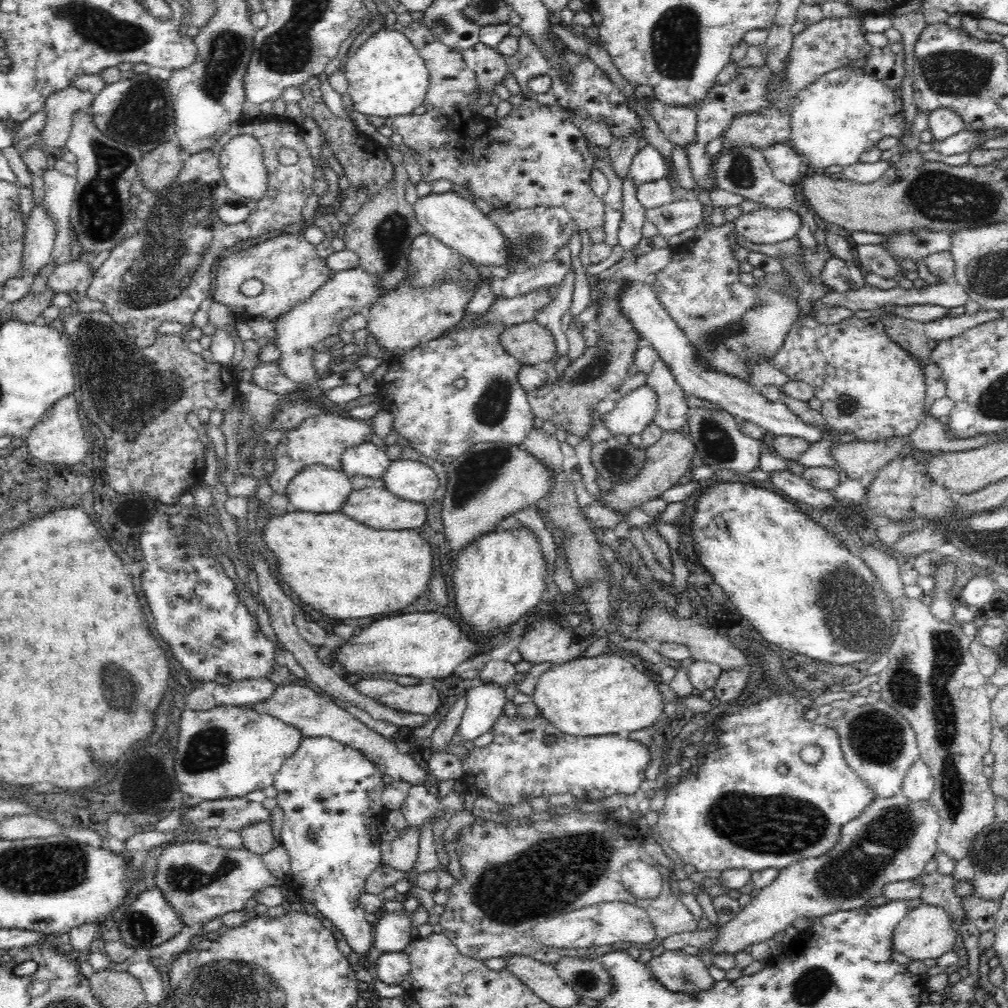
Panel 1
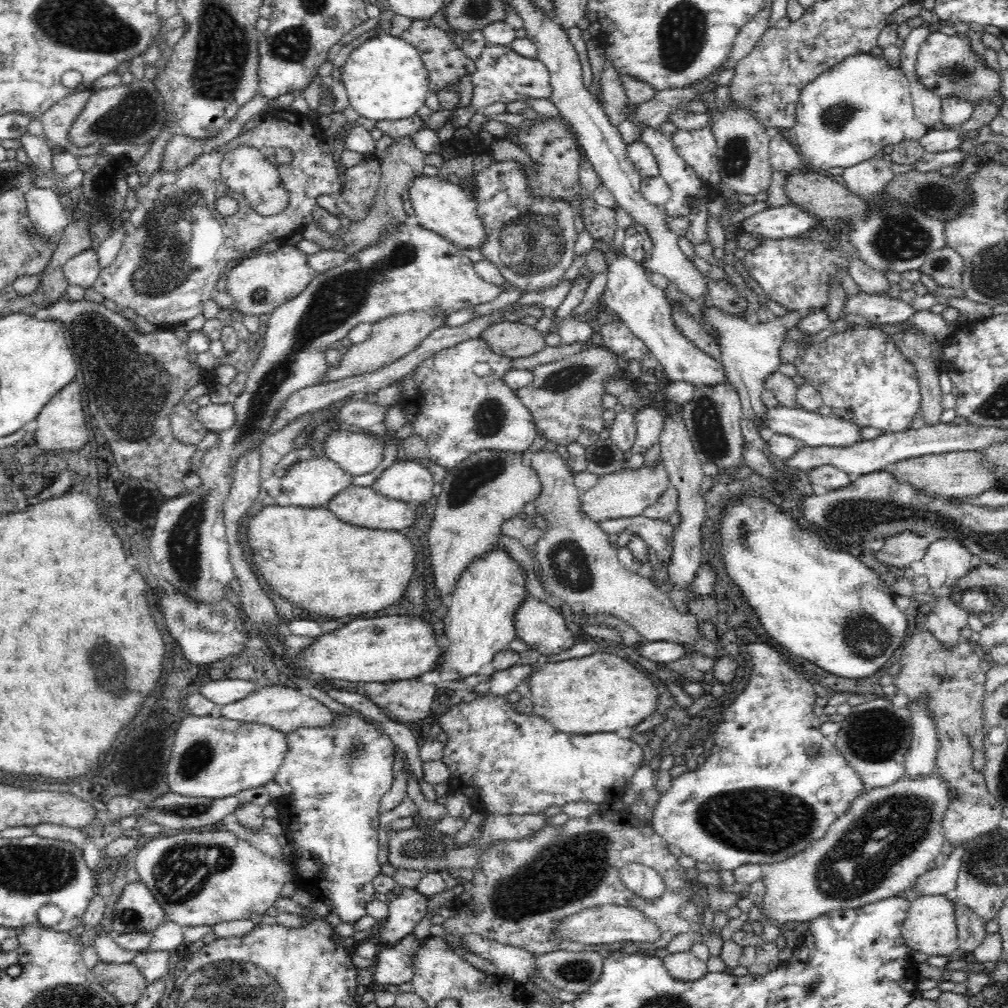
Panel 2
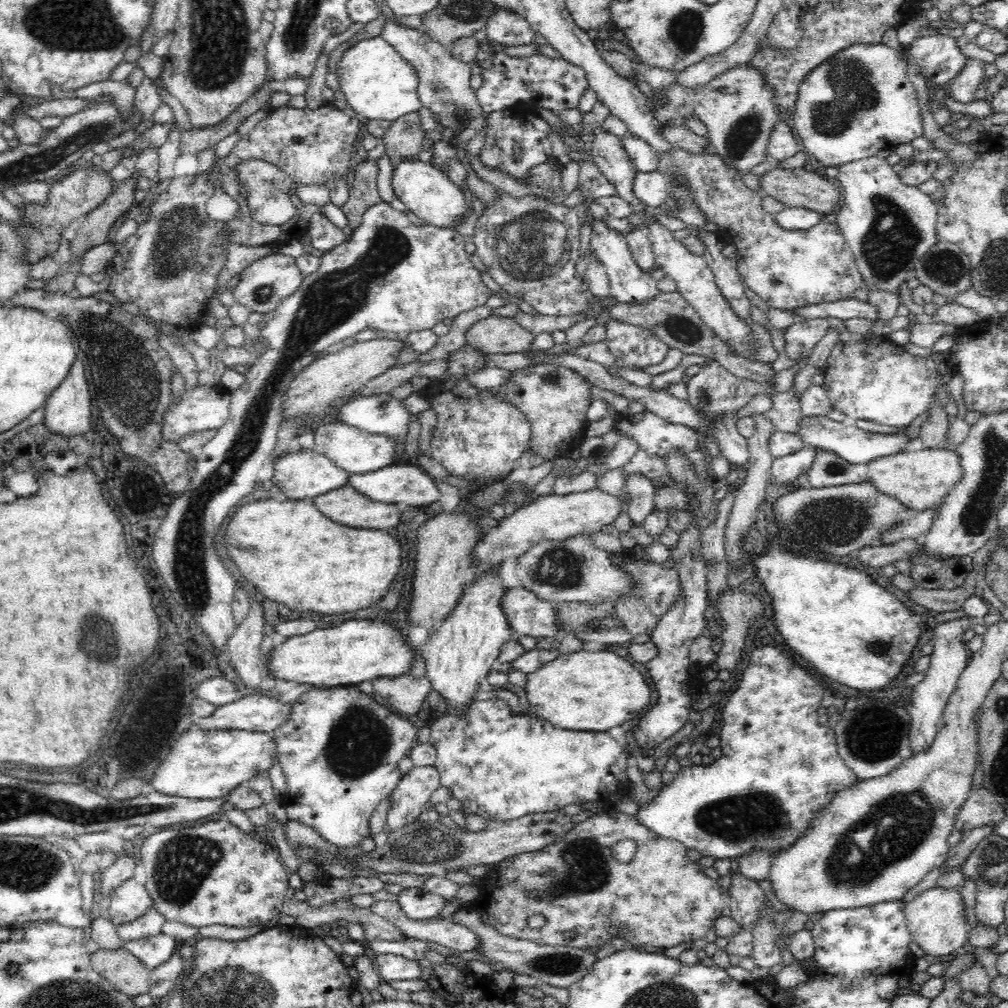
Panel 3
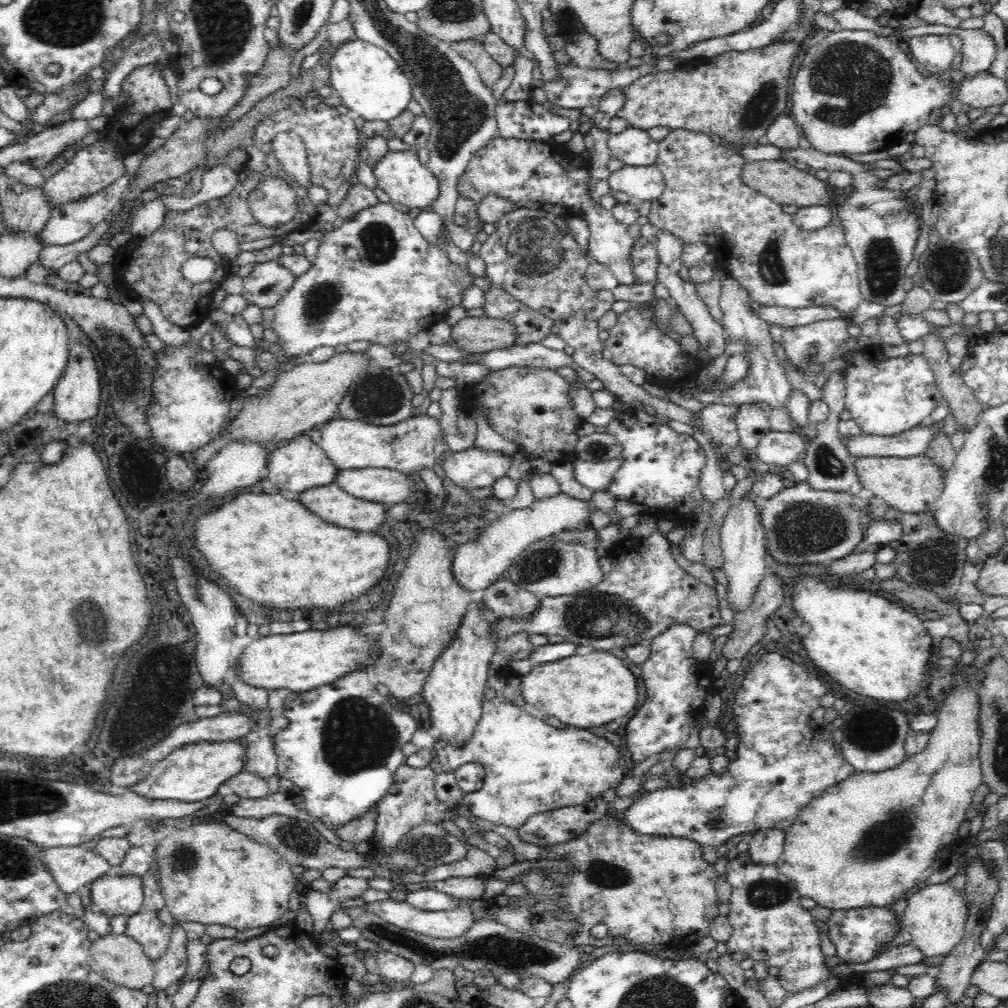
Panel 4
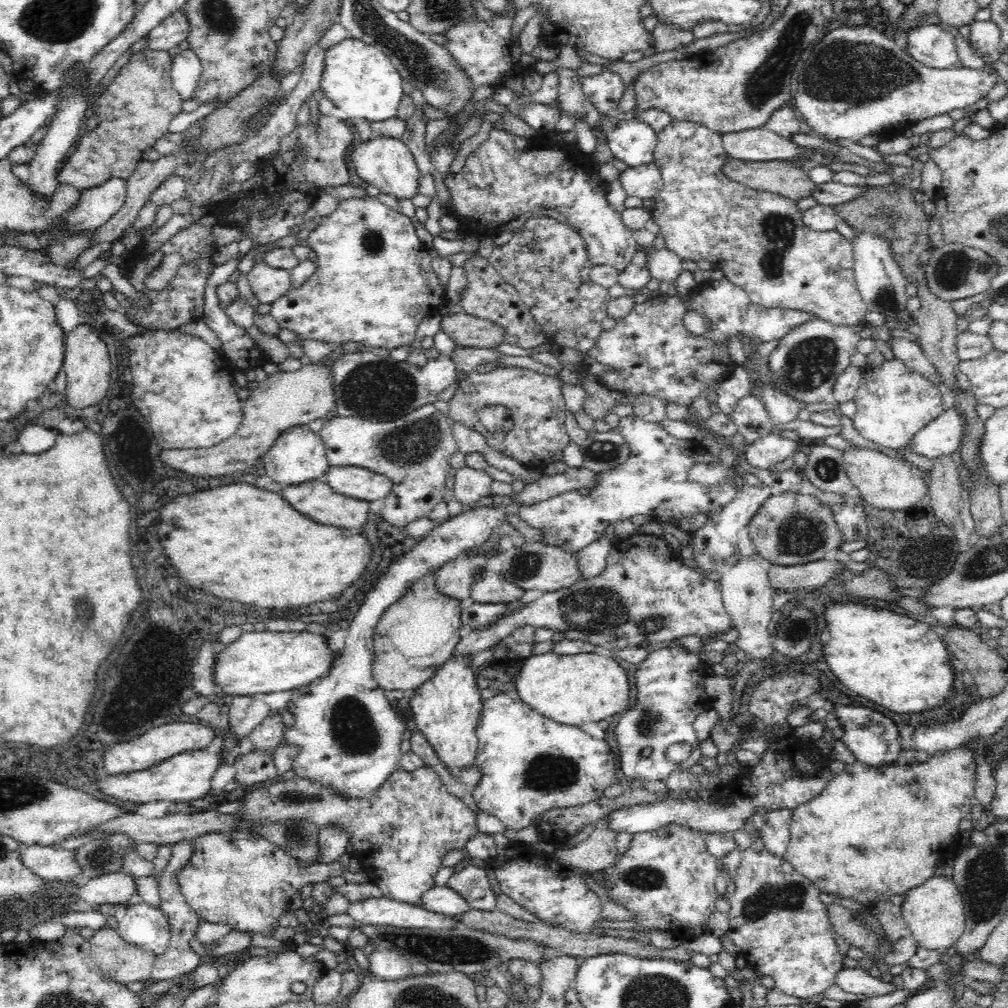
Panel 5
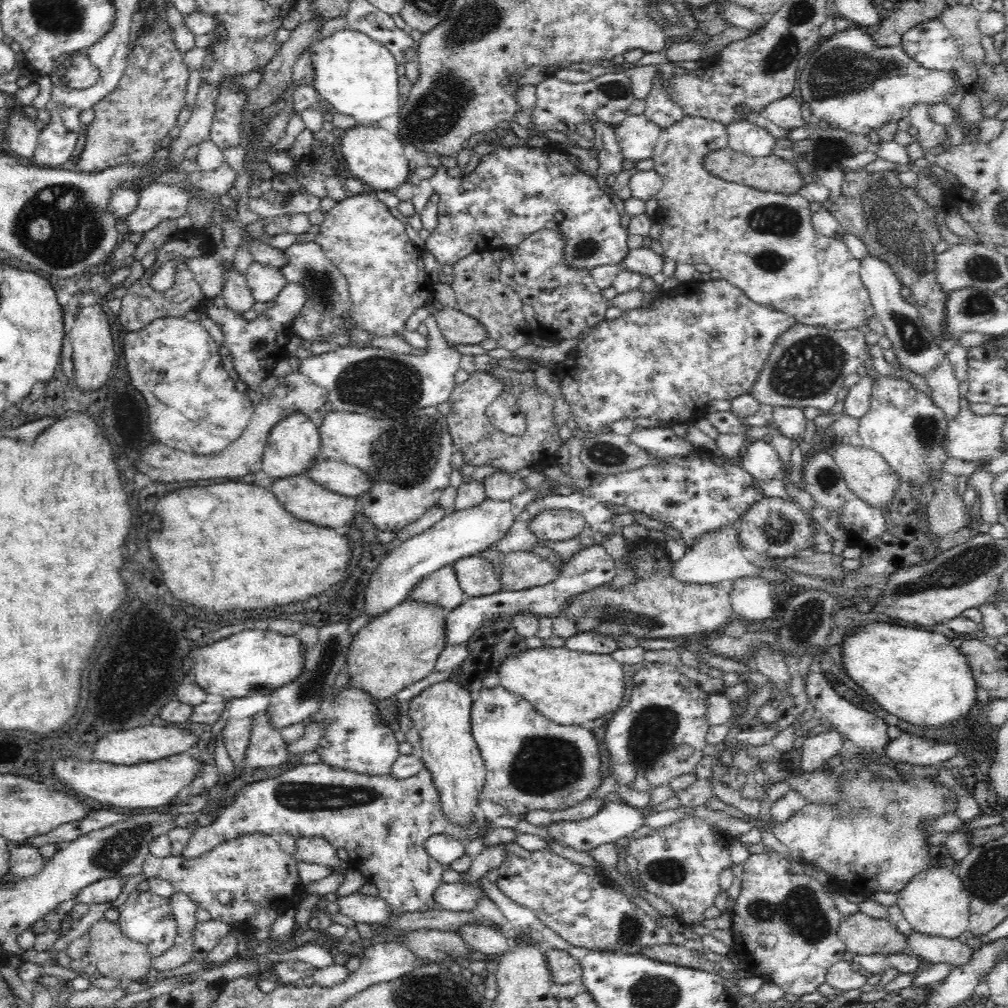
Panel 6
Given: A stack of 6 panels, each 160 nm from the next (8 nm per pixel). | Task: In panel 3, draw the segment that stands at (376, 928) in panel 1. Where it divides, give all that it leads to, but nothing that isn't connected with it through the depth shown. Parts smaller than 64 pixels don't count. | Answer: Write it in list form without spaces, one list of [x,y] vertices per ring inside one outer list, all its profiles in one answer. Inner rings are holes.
[[[421,887],[402,890],[397,902],[411,920],[427,920],[437,917],[446,908],[448,901]]]

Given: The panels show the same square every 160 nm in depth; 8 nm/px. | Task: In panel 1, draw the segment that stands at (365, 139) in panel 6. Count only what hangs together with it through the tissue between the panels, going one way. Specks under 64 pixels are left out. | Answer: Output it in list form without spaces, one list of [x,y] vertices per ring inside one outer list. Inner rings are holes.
[[[452,190],[440,194],[431,191],[413,204],[413,211],[418,222],[426,229],[426,233],[435,236],[440,242],[458,251],[463,257],[477,265],[490,268],[505,267],[509,248],[507,238],[470,199],[462,198]]]

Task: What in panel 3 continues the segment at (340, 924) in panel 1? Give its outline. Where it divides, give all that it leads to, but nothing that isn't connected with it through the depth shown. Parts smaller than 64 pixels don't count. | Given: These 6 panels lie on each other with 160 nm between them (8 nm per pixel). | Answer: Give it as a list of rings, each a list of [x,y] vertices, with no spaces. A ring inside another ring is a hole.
[[[358,685],[307,690],[291,707],[288,718],[273,733],[277,744],[276,758],[287,786],[281,801],[288,818],[311,826],[338,849],[356,846],[362,839],[372,837],[368,833],[368,821],[376,806],[389,798],[403,777],[396,766],[409,752],[418,729],[409,718],[398,715],[374,694],[360,691]]]

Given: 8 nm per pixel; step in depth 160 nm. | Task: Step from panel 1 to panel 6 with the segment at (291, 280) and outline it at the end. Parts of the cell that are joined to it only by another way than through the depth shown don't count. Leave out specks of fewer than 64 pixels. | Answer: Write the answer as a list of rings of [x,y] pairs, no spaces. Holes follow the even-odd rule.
[[[254,261],[246,270],[245,277],[255,302],[275,300],[287,283],[281,269]]]

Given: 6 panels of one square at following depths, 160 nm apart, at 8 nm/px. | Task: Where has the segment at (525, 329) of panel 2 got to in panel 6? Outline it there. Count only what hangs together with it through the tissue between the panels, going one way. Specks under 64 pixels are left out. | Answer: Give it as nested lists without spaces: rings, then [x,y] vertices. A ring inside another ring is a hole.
[[[456,308],[438,310],[435,320],[442,336],[450,343],[479,344],[487,338],[486,329],[478,320]]]

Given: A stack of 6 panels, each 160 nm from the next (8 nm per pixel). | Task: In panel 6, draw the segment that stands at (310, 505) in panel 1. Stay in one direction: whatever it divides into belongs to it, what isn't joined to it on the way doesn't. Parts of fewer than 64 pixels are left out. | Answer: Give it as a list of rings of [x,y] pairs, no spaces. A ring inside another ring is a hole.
[[[290,414],[270,430],[267,446],[261,458],[262,469],[276,479],[305,474],[320,456],[319,428],[306,414]]]

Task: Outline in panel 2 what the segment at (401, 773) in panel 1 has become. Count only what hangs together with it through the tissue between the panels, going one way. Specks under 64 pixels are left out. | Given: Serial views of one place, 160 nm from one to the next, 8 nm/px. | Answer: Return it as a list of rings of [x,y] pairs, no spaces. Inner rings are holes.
[[[278,681],[268,686],[268,688],[262,687],[254,691],[242,700],[218,707],[217,712],[230,720],[258,722],[284,733],[292,732],[298,727],[325,727],[333,725],[333,720],[335,719],[334,712],[323,703],[300,693],[295,687],[288,688]]]

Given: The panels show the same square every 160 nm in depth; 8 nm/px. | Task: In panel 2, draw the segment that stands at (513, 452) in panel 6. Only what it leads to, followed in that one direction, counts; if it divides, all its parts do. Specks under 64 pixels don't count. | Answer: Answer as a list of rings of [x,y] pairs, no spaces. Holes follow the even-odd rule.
[[[592,346],[562,360],[538,364],[532,371],[532,382],[516,391],[516,395],[534,418],[538,441],[552,448],[568,446],[586,430],[603,432],[606,423],[602,400],[606,396],[606,382],[625,373],[618,356],[603,347]]]

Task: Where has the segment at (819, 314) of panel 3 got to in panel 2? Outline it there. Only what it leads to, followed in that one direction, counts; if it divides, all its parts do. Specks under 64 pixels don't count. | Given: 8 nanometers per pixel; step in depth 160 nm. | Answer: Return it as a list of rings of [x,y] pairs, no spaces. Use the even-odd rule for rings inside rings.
[[[858,293],[846,301],[843,306],[845,314],[859,314],[871,323],[900,324],[907,320],[917,311],[908,303],[891,296],[871,295]]]

